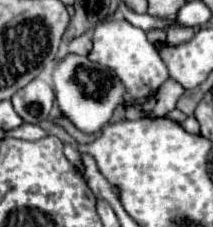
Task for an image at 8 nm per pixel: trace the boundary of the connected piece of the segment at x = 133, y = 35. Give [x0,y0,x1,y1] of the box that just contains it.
[89,18,169,98]

